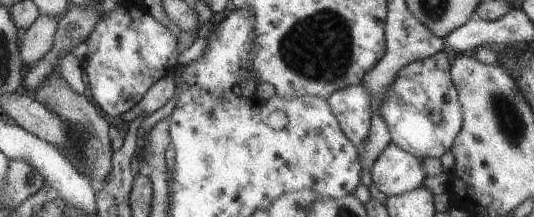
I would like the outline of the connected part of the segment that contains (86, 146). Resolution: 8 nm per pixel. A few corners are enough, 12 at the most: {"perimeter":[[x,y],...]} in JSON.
{"perimeter":[[56,70],[35,96],[66,124],[60,150],[89,182],[112,167],[109,125]]}

